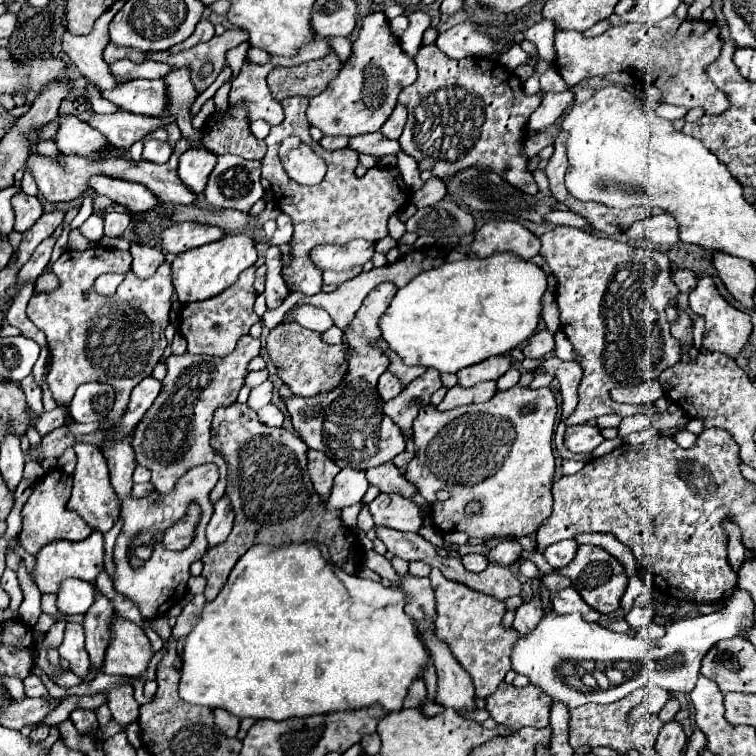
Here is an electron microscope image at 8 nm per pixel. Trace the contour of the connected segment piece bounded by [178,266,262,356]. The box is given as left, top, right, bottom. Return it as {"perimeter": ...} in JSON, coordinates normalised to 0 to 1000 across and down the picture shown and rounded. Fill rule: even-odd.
{"perimeter":[[[331,352],[304,381],[299,381],[286,394],[275,394],[267,399],[251,399],[241,405],[238,413],[238,442],[249,452],[251,468],[275,468],[275,471],[299,471],[315,455],[315,450],[328,442],[328,437],[344,426],[347,421],[336,413],[336,352]]]}

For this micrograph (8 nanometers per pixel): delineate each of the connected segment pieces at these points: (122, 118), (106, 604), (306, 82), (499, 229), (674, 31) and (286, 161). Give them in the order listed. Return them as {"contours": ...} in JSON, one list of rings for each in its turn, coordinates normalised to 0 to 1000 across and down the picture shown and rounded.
{"contours":[[[[159,146],[153,151],[140,151],[140,153],[122,151],[114,161],[127,172],[132,172],[151,193],[169,198],[180,185],[188,185],[193,177],[204,175],[206,169],[230,161],[230,156],[228,153],[198,156],[198,153],[185,153],[185,151],[172,151],[167,146]]],[[[127,778],[127,794],[122,804],[111,812],[111,839],[114,839],[114,862],[119,865],[122,881],[135,889],[135,876],[138,876],[138,862],[146,847],[146,820],[148,820],[151,804],[148,796]]],[[[437,66],[431,74],[389,90],[376,90],[376,87],[360,90],[354,98],[354,116],[369,135],[386,124],[413,130],[423,124],[439,103],[444,103],[450,90],[452,90],[452,82],[447,71]]],[[[648,291],[630,307],[622,331],[632,341],[646,341],[656,333],[675,333],[690,344],[701,344],[712,336],[714,317],[685,294]]],[[[894,19],[884,21],[881,26],[870,32],[820,32],[804,37],[799,45],[788,50],[772,50],[762,40],[749,40],[749,42],[735,42],[735,90],[749,106],[749,111],[762,114],[770,106],[778,106],[783,101],[799,101],[807,95],[825,95],[833,93],[841,101],[847,101],[852,108],[865,111],[876,122],[876,132],[881,138],[892,140],[905,140],[910,146],[915,143],[929,143],[931,151],[952,151],[963,146],[963,127],[952,122],[934,101],[934,87],[942,85],[958,61],[958,53],[952,48],[952,34],[947,29],[934,29],[934,26],[897,26]]],[[[381,180],[368,198],[376,225],[396,243],[423,243],[431,230],[429,212],[394,180]]]]}

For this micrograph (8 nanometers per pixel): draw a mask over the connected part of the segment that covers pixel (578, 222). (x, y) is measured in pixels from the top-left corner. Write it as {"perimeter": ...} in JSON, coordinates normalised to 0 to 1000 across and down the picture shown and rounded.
{"perimeter":[[[728,280],[728,286],[722,286],[722,294],[728,294],[728,296],[751,296],[751,299],[765,299],[765,302],[770,302],[770,304],[778,304],[778,307],[786,307],[778,296],[775,296],[775,291],[770,291],[770,288],[762,288],[762,283],[757,283],[757,280]]]}

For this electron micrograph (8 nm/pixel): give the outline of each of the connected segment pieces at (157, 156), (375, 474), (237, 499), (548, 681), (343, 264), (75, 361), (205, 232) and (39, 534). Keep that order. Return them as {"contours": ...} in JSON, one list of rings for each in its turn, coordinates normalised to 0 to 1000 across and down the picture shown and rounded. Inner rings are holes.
{"contours":[[[[193,185],[190,188],[190,204],[188,209],[204,217],[217,217],[222,214],[228,204],[228,196],[222,193],[222,188],[212,188],[212,185]]],[[[519,611],[489,619],[484,624],[484,632],[503,651],[513,651],[513,653],[524,651],[524,653],[532,653],[534,659],[545,659],[550,653],[550,646],[532,630],[532,624]]],[[[307,534],[302,540],[288,540],[283,548],[283,558],[280,558],[280,590],[288,601],[294,601],[294,606],[302,614],[302,643],[299,643],[299,656],[307,664],[307,672],[312,677],[312,688],[310,688],[310,698],[304,704],[304,709],[299,712],[296,722],[294,722],[294,738],[286,738],[288,743],[294,743],[291,749],[278,746],[270,749],[267,762],[275,767],[270,788],[272,794],[283,794],[288,788],[288,783],[294,780],[294,775],[302,767],[304,754],[310,751],[312,741],[317,741],[317,735],[323,730],[328,730],[328,725],[333,725],[336,720],[360,720],[360,722],[373,722],[373,720],[386,720],[386,717],[421,717],[421,720],[431,720],[439,735],[439,743],[452,751],[460,759],[468,759],[476,749],[479,749],[479,735],[481,735],[481,725],[474,725],[474,714],[471,706],[463,701],[458,701],[458,696],[452,693],[450,677],[434,677],[429,672],[429,661],[423,661],[423,656],[418,653],[418,648],[413,646],[410,630],[407,630],[407,590],[389,574],[384,574],[376,566],[354,566],[347,558],[341,558],[339,545],[328,540],[328,534]]],[[[714,770],[714,786],[717,786],[717,820],[714,820],[714,825],[709,825],[706,836],[685,841],[685,847],[680,849],[677,886],[683,892],[698,894],[698,899],[706,907],[712,907],[717,915],[722,915],[722,921],[728,921],[730,926],[741,926],[751,939],[765,937],[770,931],[807,931],[807,929],[823,926],[825,921],[849,910],[857,902],[865,902],[868,907],[873,907],[878,913],[894,913],[894,915],[910,918],[918,910],[921,897],[926,892],[929,868],[934,868],[934,862],[942,854],[947,854],[952,847],[987,841],[987,836],[995,833],[995,828],[997,828],[995,788],[989,788],[989,783],[984,783],[984,780],[971,780],[968,788],[963,788],[963,794],[958,794],[958,804],[944,812],[918,815],[918,817],[886,817],[880,825],[881,841],[873,844],[870,849],[852,849],[852,847],[836,844],[831,839],[815,839],[815,836],[794,828],[791,823],[783,823],[783,825],[772,823],[765,810],[738,815],[728,802],[728,783],[725,783],[725,778],[720,778],[717,770]],[[807,886],[820,886],[820,892],[825,892],[825,897],[807,899]]],[[[466,317],[455,325],[421,325],[413,331],[413,344],[425,357],[458,357],[471,349],[484,349],[495,336],[495,323],[487,317]]],[[[122,325],[108,333],[87,331],[71,347],[71,362],[79,378],[63,389],[48,389],[37,399],[37,421],[61,442],[62,455],[69,460],[66,519],[77,537],[90,537],[106,508],[146,508],[153,516],[151,542],[132,557],[149,563],[160,556],[177,511],[201,495],[220,460],[217,437],[225,426],[230,389],[225,349],[212,349],[204,365],[185,370],[175,360],[175,339],[169,331]],[[138,360],[159,360],[167,365],[153,381],[153,389],[148,394],[127,386],[111,392],[114,373],[124,373]]],[[[241,294],[241,296],[225,296],[214,310],[214,328],[228,336],[238,336],[243,331],[270,325],[278,320],[286,320],[296,312],[296,307],[288,299],[275,296],[259,296],[259,294]]],[[[71,622],[66,630],[48,638],[42,656],[32,667],[29,704],[24,706],[24,720],[37,733],[48,733],[56,722],[61,722],[69,714],[106,717],[122,706],[122,698],[103,683],[103,677],[87,672],[87,664],[93,661],[93,651],[95,651],[95,627],[87,627],[82,622]]]]}

